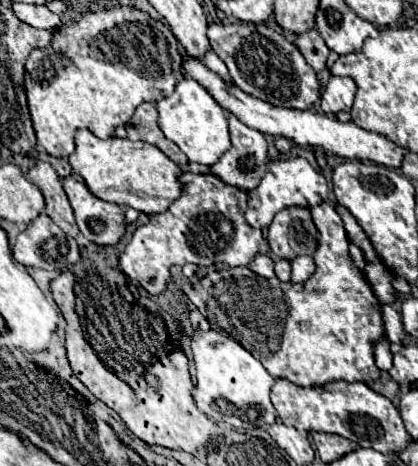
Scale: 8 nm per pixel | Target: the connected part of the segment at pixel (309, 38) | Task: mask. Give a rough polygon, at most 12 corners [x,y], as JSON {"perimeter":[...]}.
{"perimeter":[[317,29],[297,35],[295,47],[315,71],[327,67],[329,47]]}

